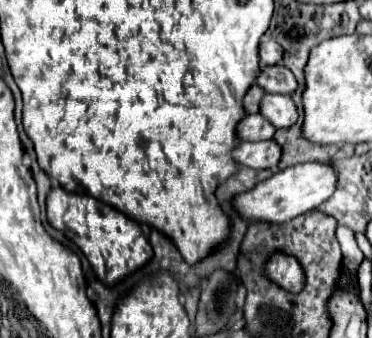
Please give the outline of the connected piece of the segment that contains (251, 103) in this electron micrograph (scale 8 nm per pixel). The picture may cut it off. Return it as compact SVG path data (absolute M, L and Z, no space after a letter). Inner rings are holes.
M256 84L250 86L250 90L248 90L246 96L244 96L244 112L246 112L246 114L258 112L258 104L260 104L262 94L264 94L264 90L262 90L260 86L256 86Z

